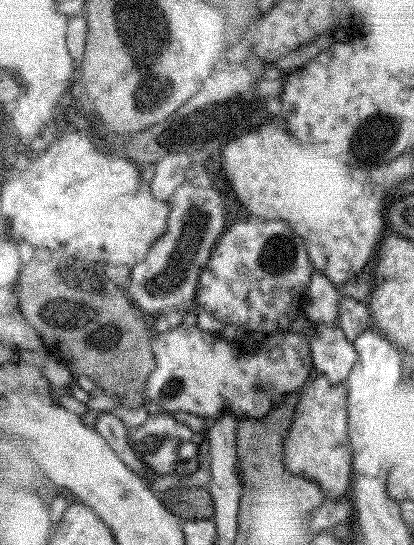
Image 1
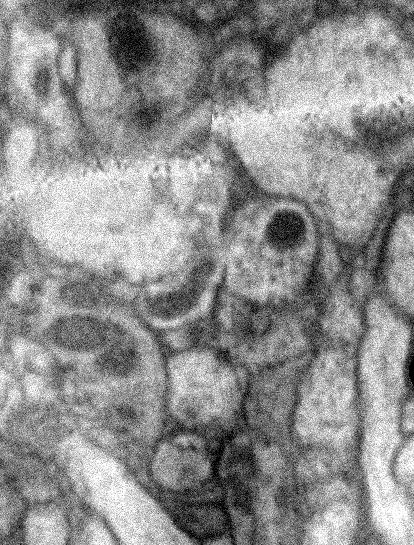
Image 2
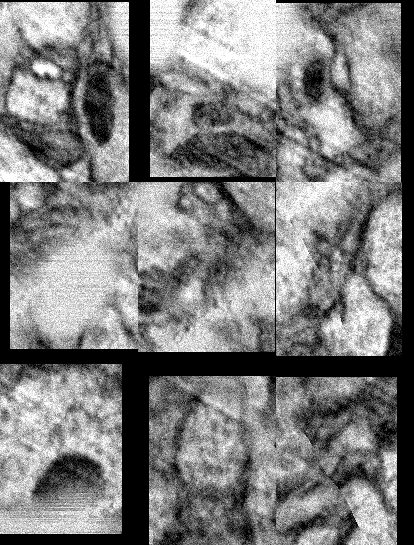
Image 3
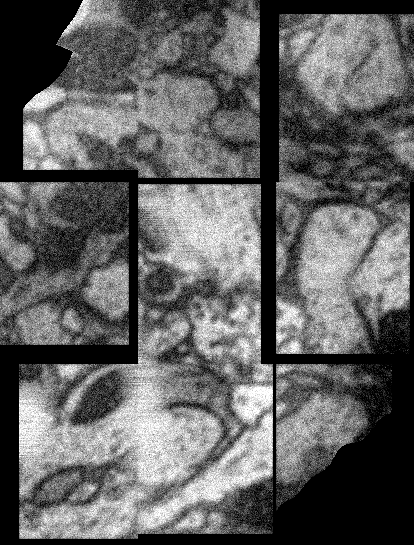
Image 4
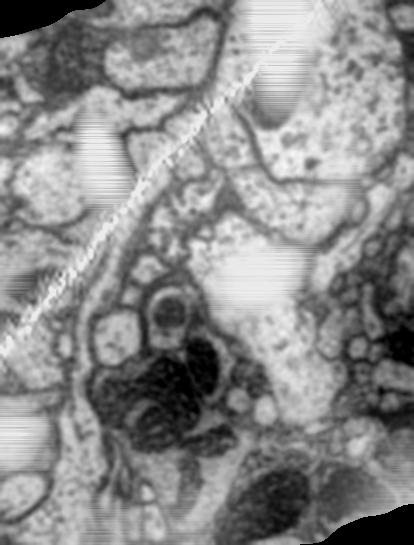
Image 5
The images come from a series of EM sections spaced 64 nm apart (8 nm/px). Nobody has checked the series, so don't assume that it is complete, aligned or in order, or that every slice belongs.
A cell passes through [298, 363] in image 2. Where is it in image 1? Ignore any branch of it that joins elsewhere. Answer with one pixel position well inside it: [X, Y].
[260, 442]

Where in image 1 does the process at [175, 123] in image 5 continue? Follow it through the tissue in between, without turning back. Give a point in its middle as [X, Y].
[354, 317]

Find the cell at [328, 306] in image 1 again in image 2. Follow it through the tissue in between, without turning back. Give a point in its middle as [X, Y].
[331, 262]

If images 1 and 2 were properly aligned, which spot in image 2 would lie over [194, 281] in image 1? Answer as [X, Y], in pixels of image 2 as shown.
[210, 300]

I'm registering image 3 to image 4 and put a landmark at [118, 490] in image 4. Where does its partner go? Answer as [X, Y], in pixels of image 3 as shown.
[203, 519]

